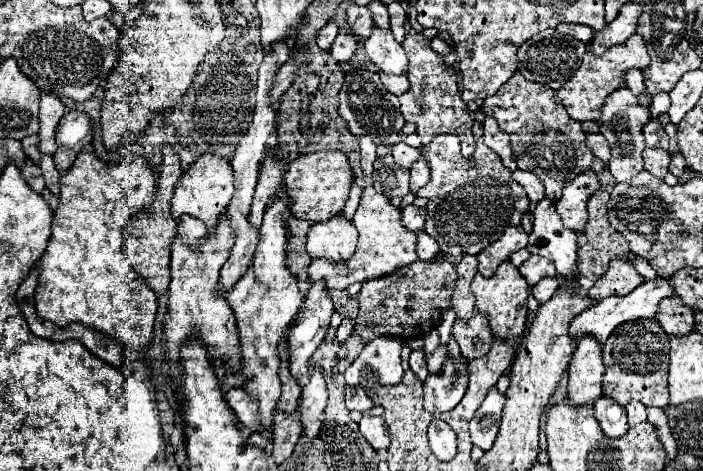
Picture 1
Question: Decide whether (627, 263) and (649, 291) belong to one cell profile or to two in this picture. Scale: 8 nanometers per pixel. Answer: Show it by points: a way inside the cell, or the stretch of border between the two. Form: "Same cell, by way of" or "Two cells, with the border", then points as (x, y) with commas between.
Two cells, with the border (595, 303), (604, 298), (627, 296), (634, 288), (637, 288), (645, 281)

